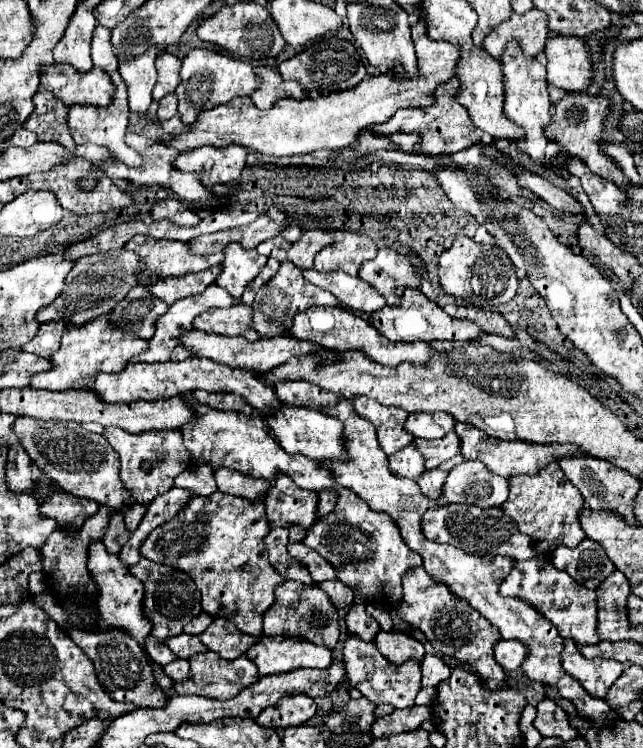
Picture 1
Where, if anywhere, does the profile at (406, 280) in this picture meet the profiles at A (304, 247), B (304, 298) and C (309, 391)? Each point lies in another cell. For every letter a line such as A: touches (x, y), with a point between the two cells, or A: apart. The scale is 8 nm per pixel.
A: apart
B: apart
C: apart

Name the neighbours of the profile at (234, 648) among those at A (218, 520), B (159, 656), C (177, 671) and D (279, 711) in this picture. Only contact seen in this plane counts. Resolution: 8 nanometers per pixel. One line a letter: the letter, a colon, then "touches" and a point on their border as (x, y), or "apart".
A: touches (236, 627)
B: apart
C: apart
D: apart

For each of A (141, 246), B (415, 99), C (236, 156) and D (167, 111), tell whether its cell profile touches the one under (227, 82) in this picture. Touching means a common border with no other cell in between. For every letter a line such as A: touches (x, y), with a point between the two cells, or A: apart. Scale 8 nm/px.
A: apart
B: touches (216, 106)
C: apart
D: touches (177, 101)

